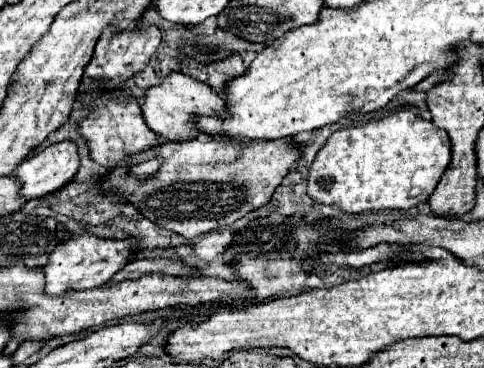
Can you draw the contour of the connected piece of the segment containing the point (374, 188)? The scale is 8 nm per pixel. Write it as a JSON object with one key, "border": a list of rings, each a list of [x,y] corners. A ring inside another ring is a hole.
{"border":[[[402,110],[380,120],[372,120],[360,128],[346,128],[334,132],[326,140],[324,148],[318,152],[316,160],[312,162],[308,176],[308,196],[312,200],[336,206],[350,214],[388,208],[410,210],[418,202],[428,200],[448,164],[450,164],[450,136],[442,128],[436,128],[430,120],[424,120],[422,116],[410,110]]]}

